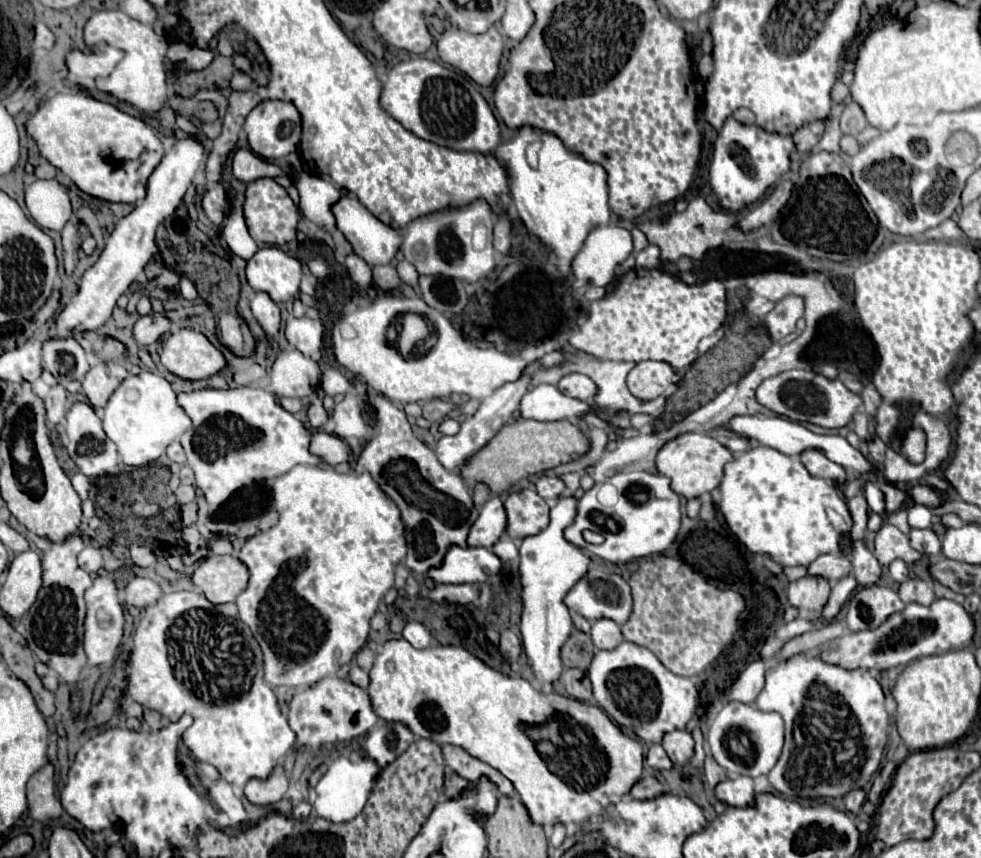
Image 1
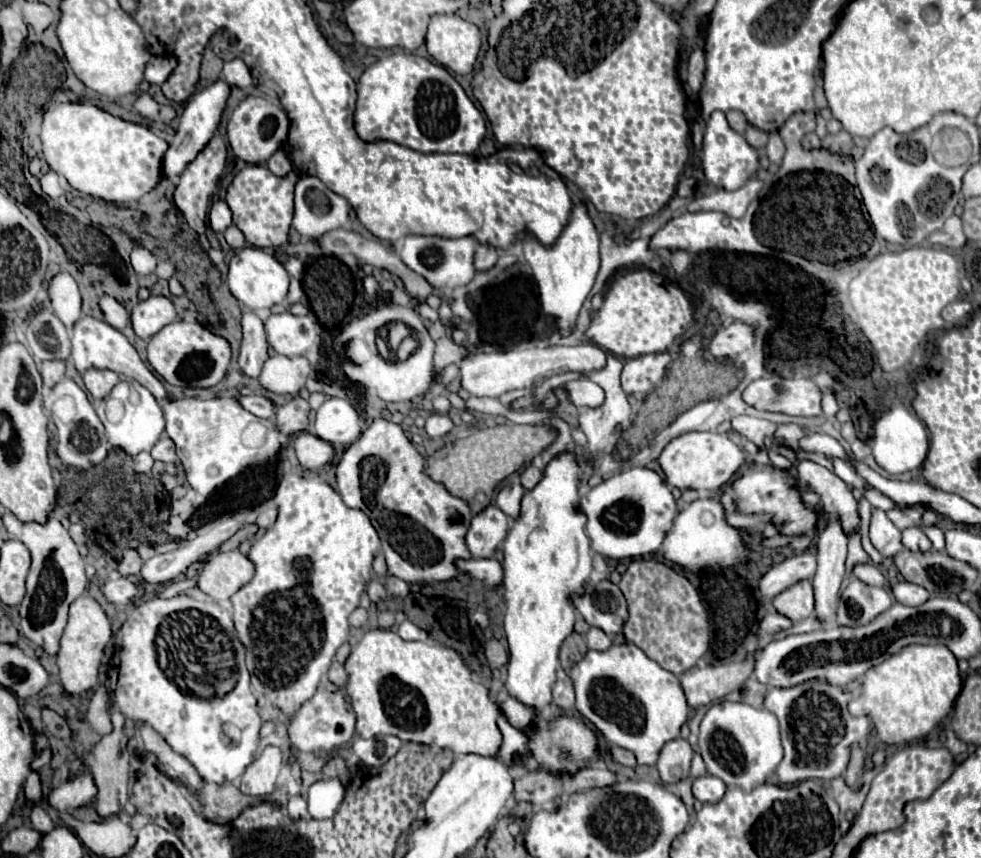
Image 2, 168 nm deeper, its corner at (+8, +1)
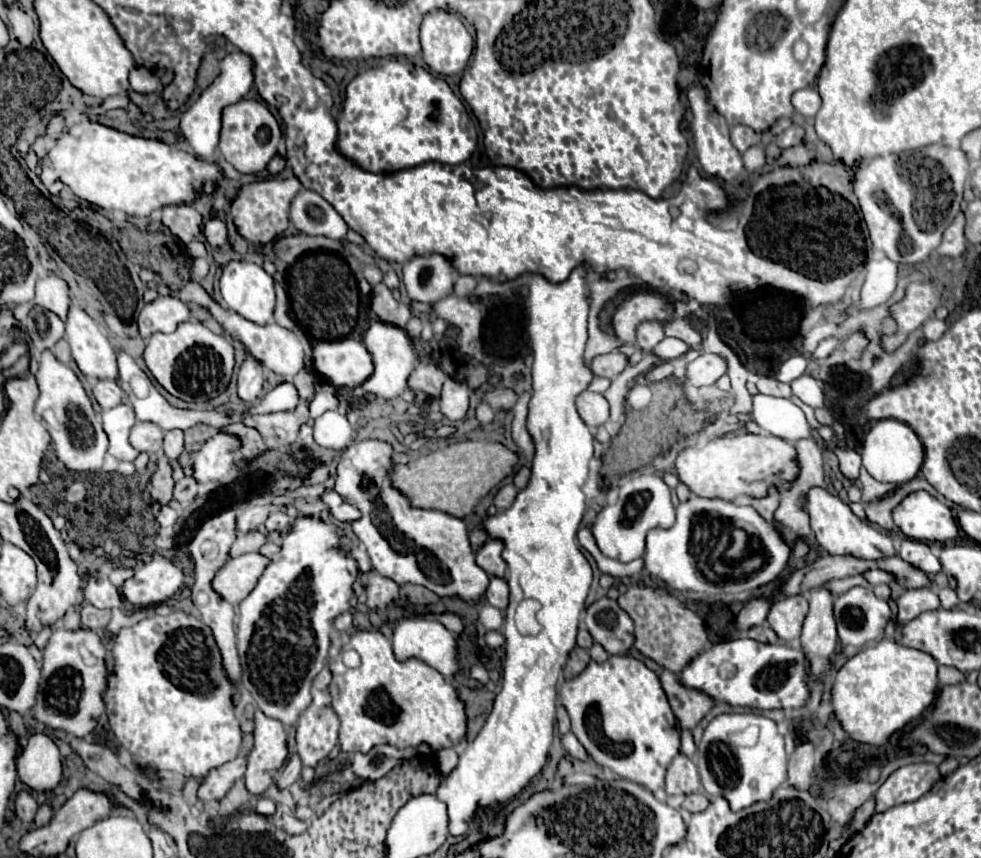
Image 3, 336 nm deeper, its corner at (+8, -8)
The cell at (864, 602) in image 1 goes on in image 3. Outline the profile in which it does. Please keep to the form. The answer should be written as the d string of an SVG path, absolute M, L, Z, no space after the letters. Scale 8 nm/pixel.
M861 586L851 588L849 592L837 596L833 610L835 610L835 620L837 620L839 640L845 646L853 646L853 648L865 648L865 646L879 642L883 638L883 630L891 618L889 604L885 600L877 598L871 588L861 588Z

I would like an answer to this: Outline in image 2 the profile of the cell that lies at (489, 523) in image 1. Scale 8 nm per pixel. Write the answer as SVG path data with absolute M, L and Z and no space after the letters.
M487 505L473 517L469 533L465 537L471 555L475 559L493 557L495 549L503 543L507 529L509 529L507 515L497 505Z

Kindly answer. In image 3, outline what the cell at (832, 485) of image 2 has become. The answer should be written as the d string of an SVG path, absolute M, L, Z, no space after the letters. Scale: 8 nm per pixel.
M811 488L809 496L807 496L807 510L811 516L811 528L817 536L817 542L829 554L849 554L849 556L855 556L861 560L881 560L883 554L895 556L893 540L889 534L873 528L869 522L859 520L843 500L829 494L827 490Z

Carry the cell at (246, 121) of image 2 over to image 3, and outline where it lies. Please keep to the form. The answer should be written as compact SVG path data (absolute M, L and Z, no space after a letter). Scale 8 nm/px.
M239 100L237 104L229 104L221 112L221 132L219 132L219 150L223 158L233 164L239 172L257 174L267 168L269 160L277 154L277 146L281 140L281 128L275 116L257 100Z

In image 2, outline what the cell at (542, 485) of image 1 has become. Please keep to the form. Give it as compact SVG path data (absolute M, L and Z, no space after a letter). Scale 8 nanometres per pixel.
M529 465L529 467L521 473L521 485L523 485L527 491L533 489L541 479L543 479L543 471L537 469L537 467L533 467L533 465Z

